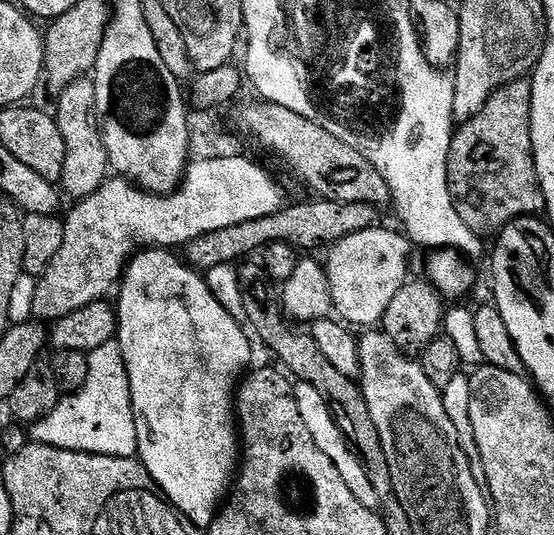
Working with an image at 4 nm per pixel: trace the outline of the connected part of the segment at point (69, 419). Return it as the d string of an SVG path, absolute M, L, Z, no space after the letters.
M115 339L88 353L90 374L86 374L86 386L80 392L65 395L58 407L46 418L31 425L30 436L35 443L49 444L62 450L89 452L99 456L131 456L137 455L136 419L132 409L130 394L130 378L126 374L126 362L122 358L122 350Z

